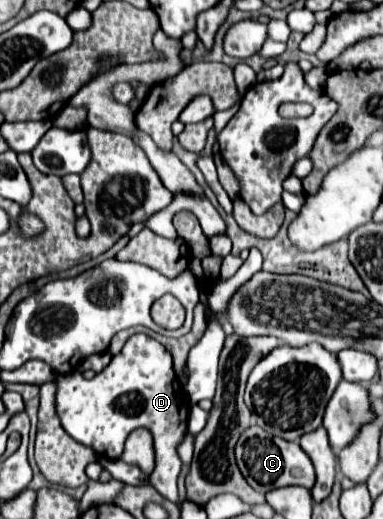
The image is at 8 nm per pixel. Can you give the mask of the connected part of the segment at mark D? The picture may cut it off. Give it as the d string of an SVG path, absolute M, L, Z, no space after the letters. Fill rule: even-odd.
M139 333L125 343L123 351L93 379L85 379L79 371L57 377L57 413L63 429L79 443L91 447L97 455L119 459L131 431L143 427L153 435L155 467L150 484L163 497L179 503L177 477L181 473L181 457L177 447L187 435L189 397L175 377L169 351L155 339Z

